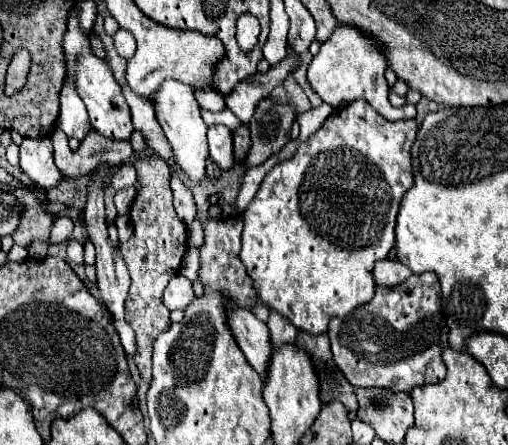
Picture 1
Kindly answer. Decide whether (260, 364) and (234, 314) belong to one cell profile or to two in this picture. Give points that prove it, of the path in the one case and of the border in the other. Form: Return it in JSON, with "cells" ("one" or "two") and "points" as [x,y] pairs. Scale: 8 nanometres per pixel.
{"cells":"one","points":[[247,348]]}

